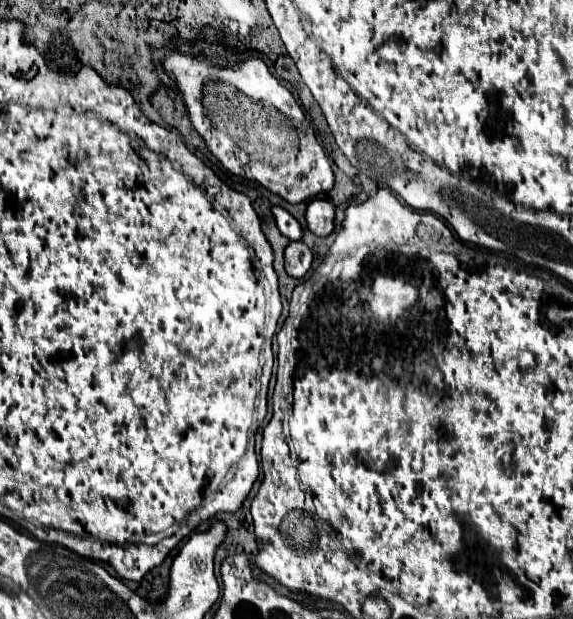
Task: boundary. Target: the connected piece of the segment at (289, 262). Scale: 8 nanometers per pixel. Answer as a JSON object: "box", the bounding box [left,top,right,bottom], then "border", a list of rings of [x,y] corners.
{"box":[284,242,312,278],"border":[[[290,242],[284,252],[284,266],[286,272],[294,278],[302,278],[312,266],[312,250],[304,242]]]}

